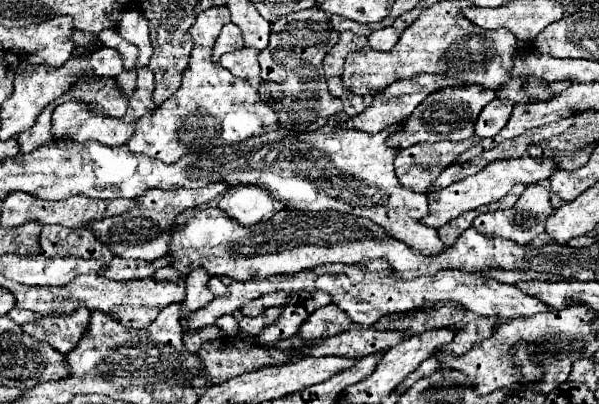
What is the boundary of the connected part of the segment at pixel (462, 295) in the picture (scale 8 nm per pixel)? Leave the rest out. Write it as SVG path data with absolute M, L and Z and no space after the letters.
M439 271L433 277L415 277L415 279L399 279L399 277L377 277L373 281L363 281L357 285L351 285L349 277L345 275L321 275L315 281L317 289L327 291L333 299L333 303L343 309L351 321L361 325L373 325L381 315L393 313L393 311L413 311L417 307L423 307L425 303L437 303L437 301L457 301L467 311L473 311L477 315L495 315L501 319L515 319L515 317L529 317L543 311L551 311L545 307L539 299L533 299L513 285L501 285L495 279L487 279L479 273L465 273L465 271Z

